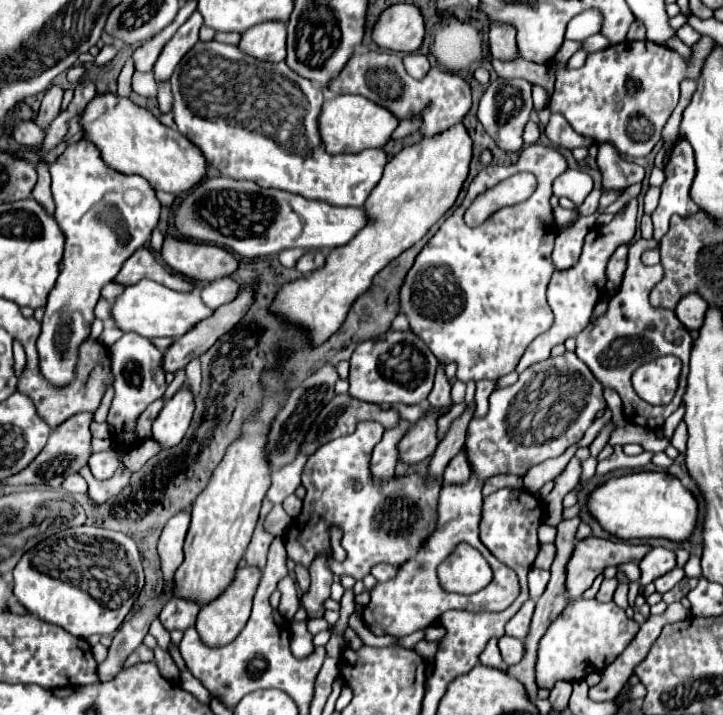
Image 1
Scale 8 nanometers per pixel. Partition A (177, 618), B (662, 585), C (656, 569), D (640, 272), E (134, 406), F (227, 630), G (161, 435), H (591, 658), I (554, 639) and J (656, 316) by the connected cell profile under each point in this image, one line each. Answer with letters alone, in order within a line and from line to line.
A
B
C
D J
E
F
G
H I

